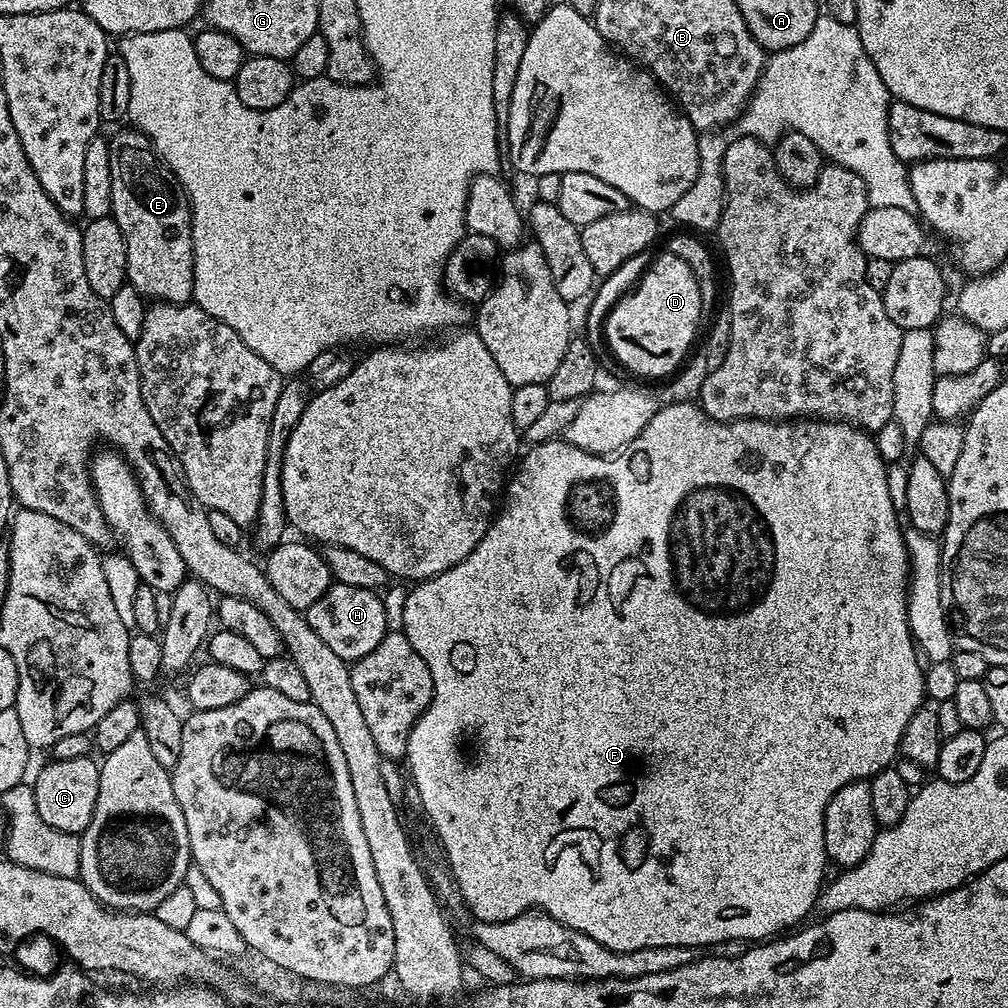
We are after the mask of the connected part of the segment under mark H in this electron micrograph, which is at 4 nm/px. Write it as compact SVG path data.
M333 582L326 590L326 594L322 594L322 598L318 598L318 602L314 602L314 606L308 608L306 615L310 622L310 630L314 630L314 634L318 634L318 638L322 638L322 642L326 642L326 646L330 646L334 654L338 654L338 658L346 662L366 658L366 654L370 654L370 650L374 650L374 646L378 646L378 642L382 642L382 638L390 631L388 612L380 601L380 595L379 591L371 592Z

